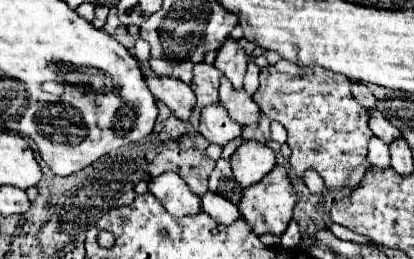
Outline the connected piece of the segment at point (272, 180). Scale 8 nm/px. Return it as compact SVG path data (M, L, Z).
M277 166L269 176L265 176L259 184L249 186L243 190L241 202L239 202L239 212L241 220L245 220L255 234L283 234L289 226L289 220L293 218L293 206L297 202L297 194L287 178L287 170Z

